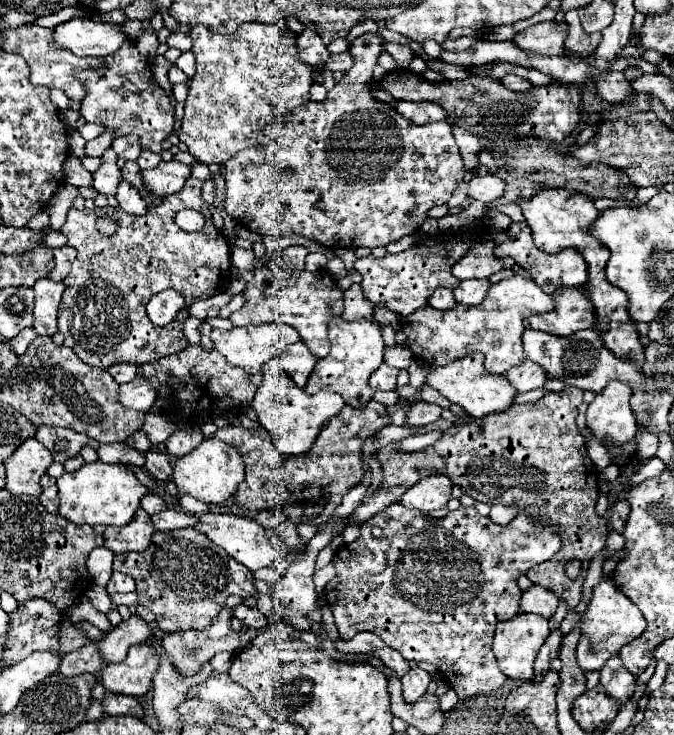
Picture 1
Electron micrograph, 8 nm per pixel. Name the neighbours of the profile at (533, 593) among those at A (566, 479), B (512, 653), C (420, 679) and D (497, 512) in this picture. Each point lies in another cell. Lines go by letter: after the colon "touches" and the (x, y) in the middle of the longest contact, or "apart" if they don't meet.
A: touches (548, 590)
B: touches (534, 613)
C: apart
D: apart

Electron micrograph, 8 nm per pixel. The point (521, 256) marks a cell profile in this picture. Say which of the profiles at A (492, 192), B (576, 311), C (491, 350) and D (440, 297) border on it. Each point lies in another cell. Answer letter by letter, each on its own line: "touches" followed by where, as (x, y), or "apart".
A: apart
B: touches (565, 287)
C: touches (540, 287)
D: apart

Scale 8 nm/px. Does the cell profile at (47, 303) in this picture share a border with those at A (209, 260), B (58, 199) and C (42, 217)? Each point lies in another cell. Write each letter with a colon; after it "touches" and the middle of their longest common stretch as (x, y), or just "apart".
A: touches (58, 306)
B: apart
C: apart

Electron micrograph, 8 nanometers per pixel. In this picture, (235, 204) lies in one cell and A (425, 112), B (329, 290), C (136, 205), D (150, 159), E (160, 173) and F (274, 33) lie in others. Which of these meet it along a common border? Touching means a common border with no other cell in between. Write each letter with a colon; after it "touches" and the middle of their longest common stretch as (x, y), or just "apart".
A: touches (413, 122)
B: apart
C: apart
D: apart
E: apart
F: touches (263, 128)

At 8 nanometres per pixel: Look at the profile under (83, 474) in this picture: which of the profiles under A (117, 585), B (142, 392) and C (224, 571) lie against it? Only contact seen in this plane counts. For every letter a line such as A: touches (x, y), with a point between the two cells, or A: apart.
A: apart
B: apart
C: apart

